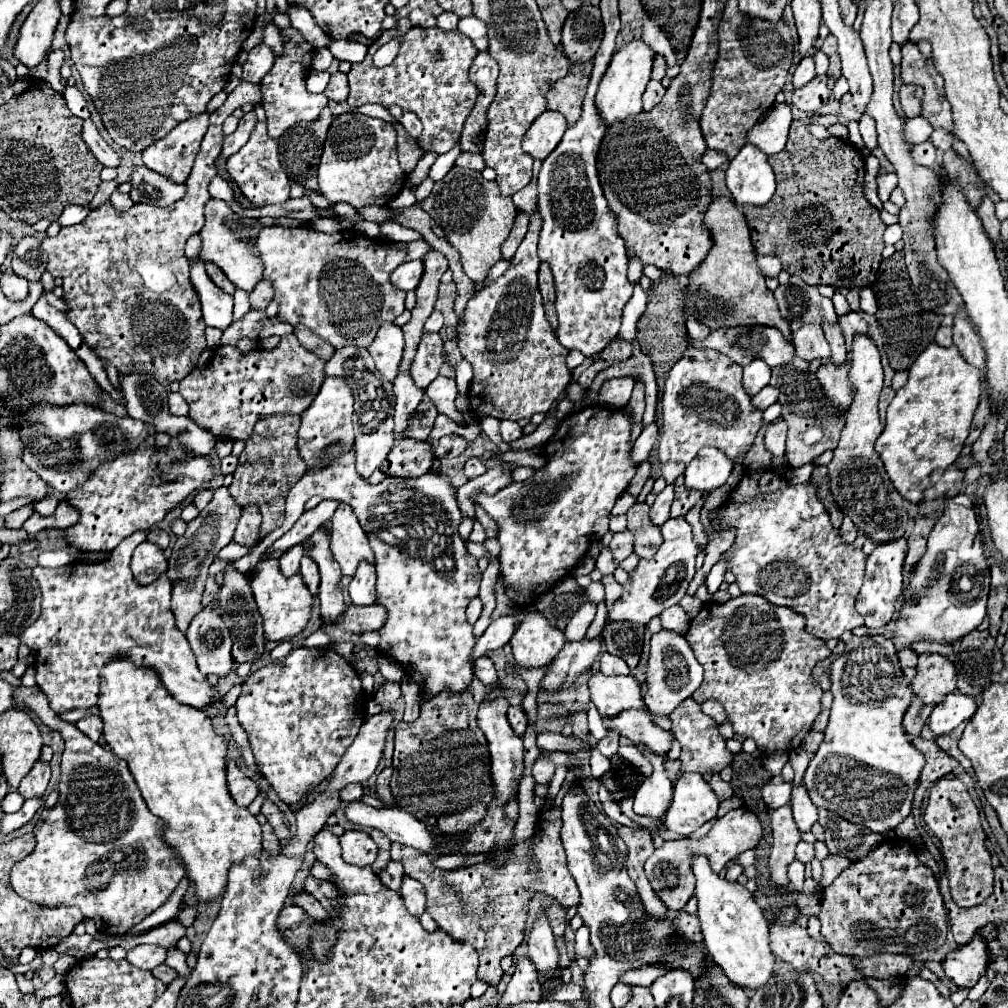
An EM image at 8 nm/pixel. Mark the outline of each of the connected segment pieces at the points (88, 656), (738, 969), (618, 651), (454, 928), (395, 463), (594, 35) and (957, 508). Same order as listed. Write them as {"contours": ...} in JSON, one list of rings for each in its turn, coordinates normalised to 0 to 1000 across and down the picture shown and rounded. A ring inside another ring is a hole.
{"contours":[[[[134,527],[118,539],[118,543],[110,549],[110,553],[102,559],[74,559],[74,561],[64,561],[57,564],[43,564],[35,563],[33,570],[39,576],[41,590],[43,590],[43,606],[39,614],[21,628],[19,636],[25,638],[29,644],[35,648],[35,664],[37,664],[37,680],[49,693],[49,701],[55,707],[68,705],[68,703],[88,703],[96,699],[98,693],[98,666],[102,660],[114,652],[114,650],[128,650],[128,654],[136,660],[148,660],[152,662],[164,684],[180,697],[193,701],[193,703],[203,703],[217,695],[219,691],[215,689],[213,682],[205,678],[205,672],[195,664],[193,650],[188,642],[188,636],[180,626],[174,622],[174,612],[168,602],[170,596],[170,576],[166,570],[160,570],[154,578],[142,582],[136,580],[136,576],[130,570],[128,559],[134,543],[146,535],[148,527]]],[[[688,848],[686,862],[691,872],[691,910],[695,914],[697,936],[705,951],[717,961],[717,965],[727,977],[753,981],[767,967],[769,955],[763,939],[763,918],[757,908],[757,902],[749,896],[747,888],[741,884],[739,878],[731,874],[721,874],[719,870],[711,868],[699,848]]],[[[604,618],[598,626],[600,642],[604,648],[614,650],[626,664],[630,664],[638,648],[638,626],[640,622],[634,618]]],[[[541,793],[541,795],[543,797],[535,805],[535,822],[527,830],[529,852],[533,852],[531,864],[525,864],[525,854],[521,852],[521,834],[511,838],[511,844],[507,846],[507,854],[503,854],[501,860],[481,854],[449,864],[438,864],[430,860],[428,850],[418,844],[410,844],[410,840],[402,840],[398,836],[388,838],[388,852],[400,856],[402,868],[422,878],[424,906],[432,912],[436,922],[447,928],[449,934],[465,936],[471,939],[475,947],[473,971],[485,977],[493,977],[497,973],[499,969],[497,951],[509,947],[515,936],[520,934],[524,895],[531,886],[545,886],[563,902],[574,898],[574,884],[568,868],[563,862],[561,844],[555,830],[557,799],[553,799],[549,793]],[[439,876],[447,876],[453,884],[441,884]]],[[[398,436],[384,451],[378,467],[388,473],[418,473],[426,469],[432,449],[426,438]]],[[[578,5],[564,13],[559,25],[559,53],[564,61],[580,63],[588,59],[598,39],[598,23],[594,7]]],[[[955,489],[943,493],[922,531],[920,549],[910,559],[902,580],[902,586],[912,592],[912,600],[896,600],[892,614],[886,618],[888,630],[900,632],[900,640],[906,634],[945,638],[969,624],[977,612],[983,572],[965,503],[965,497]]]]}

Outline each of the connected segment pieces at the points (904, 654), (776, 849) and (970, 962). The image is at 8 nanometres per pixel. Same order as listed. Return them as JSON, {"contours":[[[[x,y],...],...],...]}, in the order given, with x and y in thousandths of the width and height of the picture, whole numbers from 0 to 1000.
{"contours":[[[[898,642],[896,646],[892,646],[892,656],[894,656],[894,664],[898,668],[898,672],[904,676],[910,668],[910,648],[902,642]]],[[[785,797],[763,805],[763,809],[765,809],[765,820],[767,820],[767,832],[769,832],[765,850],[763,850],[763,864],[765,864],[765,872],[771,878],[781,880],[783,878],[781,860],[789,852],[789,838],[795,834],[795,826],[787,814]]],[[[969,928],[963,936],[949,939],[939,947],[936,953],[938,967],[949,977],[963,981],[973,967],[977,967],[981,957],[981,945],[979,945],[979,936]]]]}

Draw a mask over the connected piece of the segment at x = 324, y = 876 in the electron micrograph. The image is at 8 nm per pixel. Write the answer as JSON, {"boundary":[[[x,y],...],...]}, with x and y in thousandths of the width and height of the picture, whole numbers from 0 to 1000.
{"boundary":[[[313,854],[309,863],[308,866],[311,870],[316,873],[325,873],[327,875],[330,875],[330,868],[327,865],[327,863],[321,859],[319,856],[316,856]]]}

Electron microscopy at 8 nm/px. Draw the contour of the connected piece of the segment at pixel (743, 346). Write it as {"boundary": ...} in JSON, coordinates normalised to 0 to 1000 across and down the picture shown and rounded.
{"boundary":[[[747,322],[747,324],[723,324],[723,326],[711,326],[705,328],[697,338],[688,338],[688,344],[695,344],[695,346],[709,346],[715,348],[717,352],[721,352],[723,356],[727,356],[729,360],[733,360],[735,364],[743,362],[745,356],[757,356],[763,364],[771,364],[777,360],[783,360],[783,356],[787,356],[789,352],[789,344],[785,340],[779,340],[777,332],[767,326],[767,324],[757,324],[757,322]]]}

